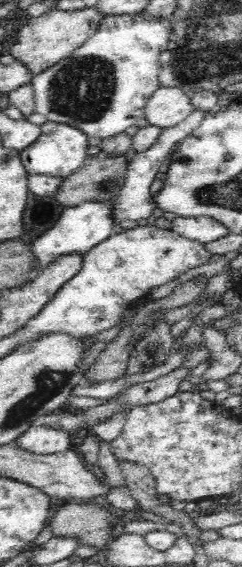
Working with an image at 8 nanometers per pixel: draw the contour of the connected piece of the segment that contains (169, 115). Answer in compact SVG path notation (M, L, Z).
M159 87L147 102L144 116L149 123L167 128L185 120L193 109L189 93L181 87Z

